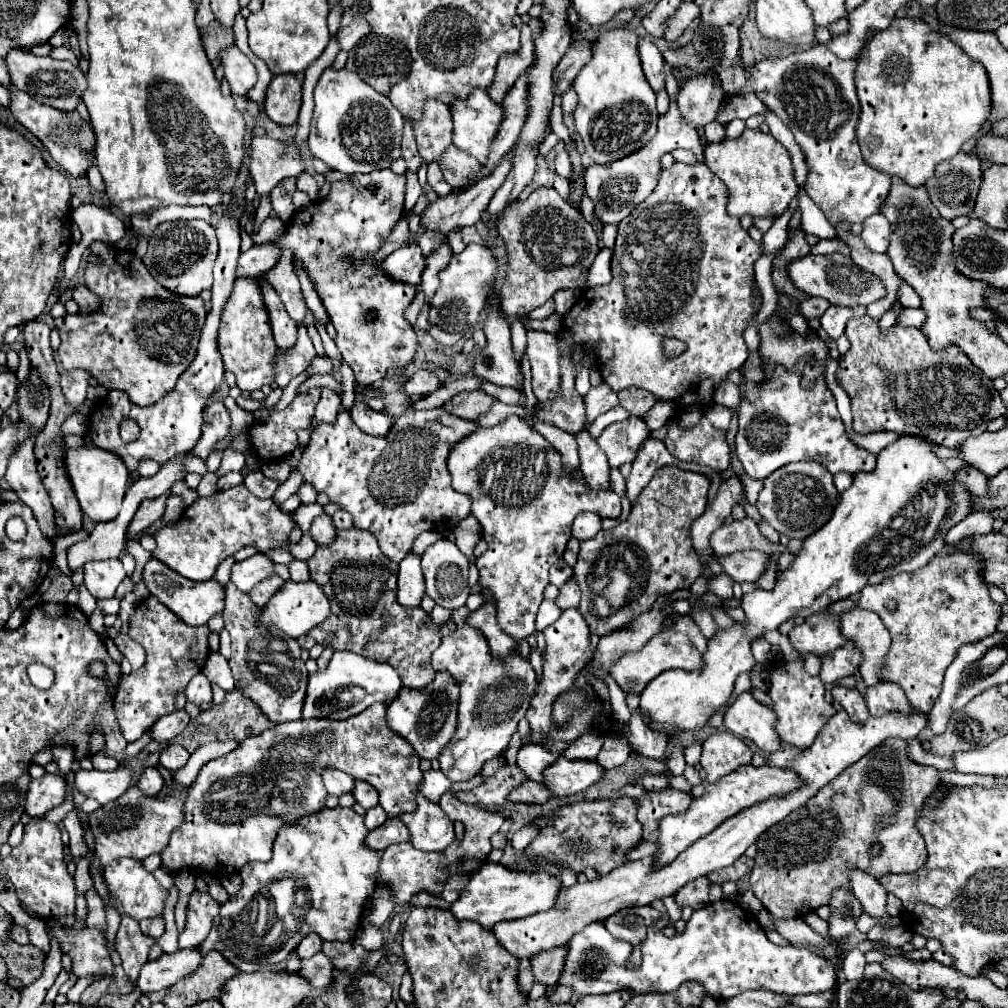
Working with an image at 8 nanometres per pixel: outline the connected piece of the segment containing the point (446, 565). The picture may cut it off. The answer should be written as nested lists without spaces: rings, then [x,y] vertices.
[[[440,538],[422,556],[426,594],[448,610],[464,606],[466,598],[470,596],[468,566],[470,560],[456,548],[456,544]]]

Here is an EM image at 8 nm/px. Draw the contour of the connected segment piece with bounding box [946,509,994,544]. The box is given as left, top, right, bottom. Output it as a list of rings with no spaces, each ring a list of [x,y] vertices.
[[[980,510],[970,513],[960,524],[956,524],[948,536],[946,542],[954,544],[966,536],[974,536],[974,534],[988,534],[992,531],[994,518],[992,518],[992,510]]]

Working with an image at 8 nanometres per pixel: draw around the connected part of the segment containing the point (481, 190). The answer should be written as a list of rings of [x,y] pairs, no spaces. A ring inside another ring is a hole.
[[[518,142],[510,148],[510,152],[506,152],[506,154],[502,156],[502,160],[498,162],[498,166],[496,166],[488,176],[484,176],[482,180],[478,180],[470,190],[452,192],[452,194],[444,196],[444,198],[438,198],[438,200],[432,202],[430,206],[426,206],[426,210],[424,210],[422,216],[420,216],[422,228],[424,228],[424,230],[430,230],[430,232],[444,232],[444,234],[448,234],[448,232],[454,230],[454,228],[462,228],[462,226],[472,226],[472,224],[476,224],[476,222],[480,220],[480,214],[486,210],[490,198],[494,196],[494,192],[496,192],[496,190],[502,186],[502,182],[506,180],[510,168],[512,168],[512,156],[514,156],[514,150],[516,150],[516,148],[518,148]]]

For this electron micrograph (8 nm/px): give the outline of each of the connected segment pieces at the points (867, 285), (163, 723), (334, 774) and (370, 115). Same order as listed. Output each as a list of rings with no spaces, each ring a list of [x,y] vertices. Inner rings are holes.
[[[834,252],[834,254],[826,254],[826,256],[812,256],[808,254],[806,258],[800,258],[800,260],[794,260],[790,266],[788,266],[788,274],[792,278],[792,282],[802,290],[806,292],[808,296],[820,296],[820,298],[826,298],[830,304],[834,306],[868,306],[880,298],[886,296],[886,286],[882,284],[882,280],[866,270],[860,270],[852,258],[840,254],[840,252]]]
[[[176,710],[174,714],[166,714],[166,718],[158,718],[158,722],[154,722],[154,726],[150,728],[150,736],[156,742],[170,742],[178,734],[182,734],[188,722],[188,714],[184,710]]]
[[[324,770],[322,774],[324,778],[324,786],[328,790],[328,794],[332,796],[342,796],[346,792],[354,790],[354,778],[350,778],[348,774],[342,774],[340,770]]]
[[[326,68],[316,84],[314,90],[314,118],[312,130],[308,136],[308,148],[314,158],[326,162],[332,170],[346,172],[346,174],[366,174],[380,168],[388,168],[392,160],[400,158],[400,144],[402,144],[402,114],[392,106],[388,96],[376,92],[370,84],[366,84],[356,72],[348,72],[346,68]]]

